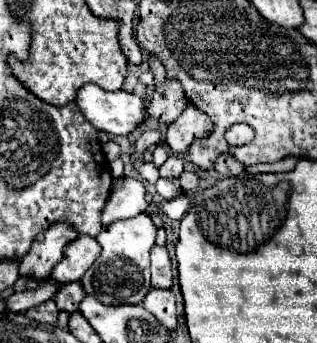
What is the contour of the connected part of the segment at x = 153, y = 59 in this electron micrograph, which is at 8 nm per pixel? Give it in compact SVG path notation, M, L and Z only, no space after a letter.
M150 56L150 70L152 70L152 74L154 74L154 78L156 78L156 84L160 84L160 82L164 82L166 80L166 74L164 74L164 66L162 66L162 62L160 62L160 58L158 56Z

